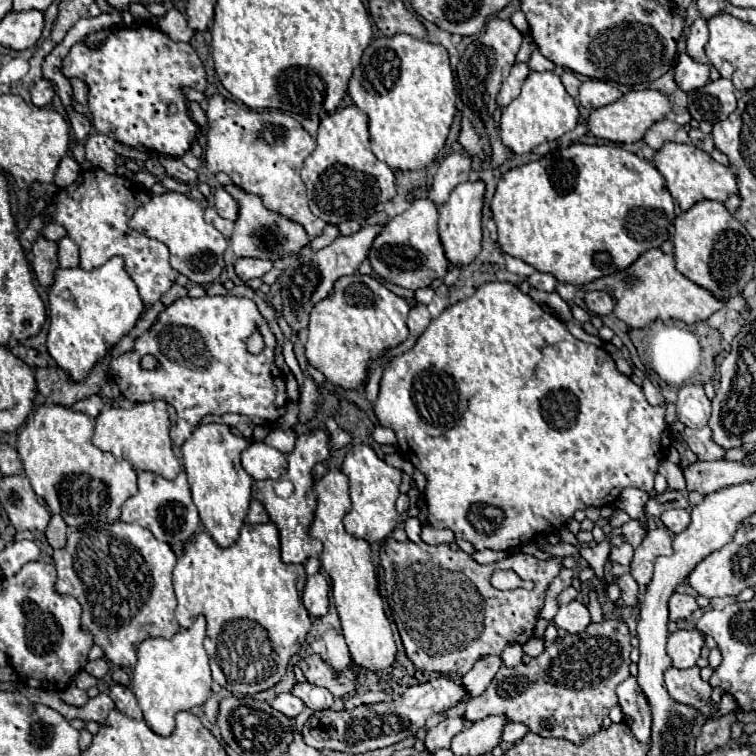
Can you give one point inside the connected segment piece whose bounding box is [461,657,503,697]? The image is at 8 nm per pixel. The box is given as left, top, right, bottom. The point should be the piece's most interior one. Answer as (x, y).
(476, 681)

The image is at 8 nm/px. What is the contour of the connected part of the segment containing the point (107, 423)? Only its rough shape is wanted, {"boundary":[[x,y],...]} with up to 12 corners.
{"boundary":[[165,401],[105,407],[93,445],[175,479]]}

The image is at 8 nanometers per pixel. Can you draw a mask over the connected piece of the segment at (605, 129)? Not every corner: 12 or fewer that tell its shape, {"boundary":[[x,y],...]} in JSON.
{"boundary":[[631,91],[593,109],[589,133],[613,143],[641,141],[671,103],[663,93]]}

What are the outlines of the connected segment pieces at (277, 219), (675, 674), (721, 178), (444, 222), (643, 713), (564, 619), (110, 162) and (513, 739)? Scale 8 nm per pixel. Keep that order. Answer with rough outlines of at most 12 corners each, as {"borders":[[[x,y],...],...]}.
{"borders":[[[225,187],[239,215],[225,251],[279,261],[311,243],[307,231],[263,205],[259,195]],[[699,667],[667,669],[673,701],[691,705],[707,721],[719,719],[711,685]],[[663,143],[655,167],[683,211],[737,193],[733,171],[691,143]],[[459,183],[439,207],[439,237],[455,265],[481,251],[485,183]],[[631,675],[617,685],[635,738],[651,737],[651,707]],[[579,601],[561,605],[553,621],[567,633],[581,633],[591,623]],[[93,133],[85,141],[85,157],[107,173],[115,165],[115,141]],[[507,723],[505,743],[517,743],[529,733],[523,723]]]}

